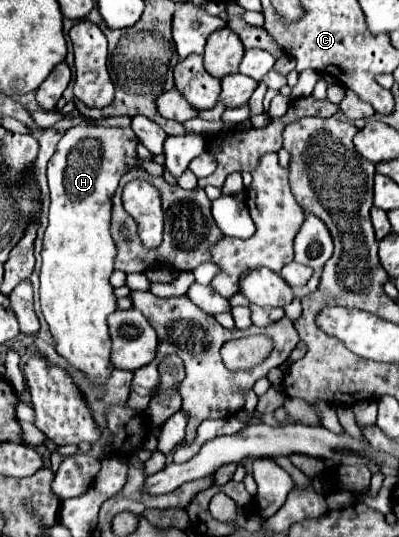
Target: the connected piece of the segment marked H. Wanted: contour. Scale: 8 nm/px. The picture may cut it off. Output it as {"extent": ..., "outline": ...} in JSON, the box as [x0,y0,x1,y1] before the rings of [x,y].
{"extent":[41,123,137,385],"outline":[[[85,123],[63,135],[47,167],[51,207],[41,251],[41,311],[49,323],[55,351],[95,385],[107,383],[111,375],[111,339],[107,317],[117,309],[117,299],[113,295],[113,287],[109,285],[117,254],[109,235],[111,197],[119,179],[137,159],[135,145],[137,137],[131,127],[111,129]]]}

